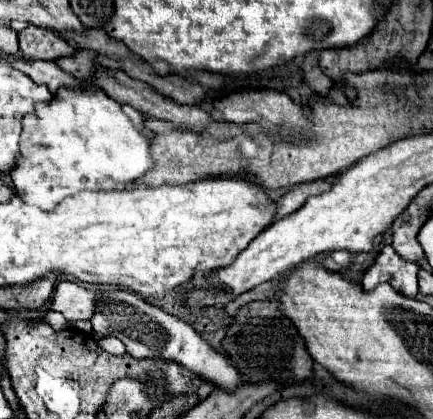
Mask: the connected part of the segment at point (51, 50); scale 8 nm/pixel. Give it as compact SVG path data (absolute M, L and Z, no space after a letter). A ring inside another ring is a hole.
M28 26L26 30L22 30L18 34L18 40L24 60L58 60L62 56L76 54L76 48L56 32L38 26Z

